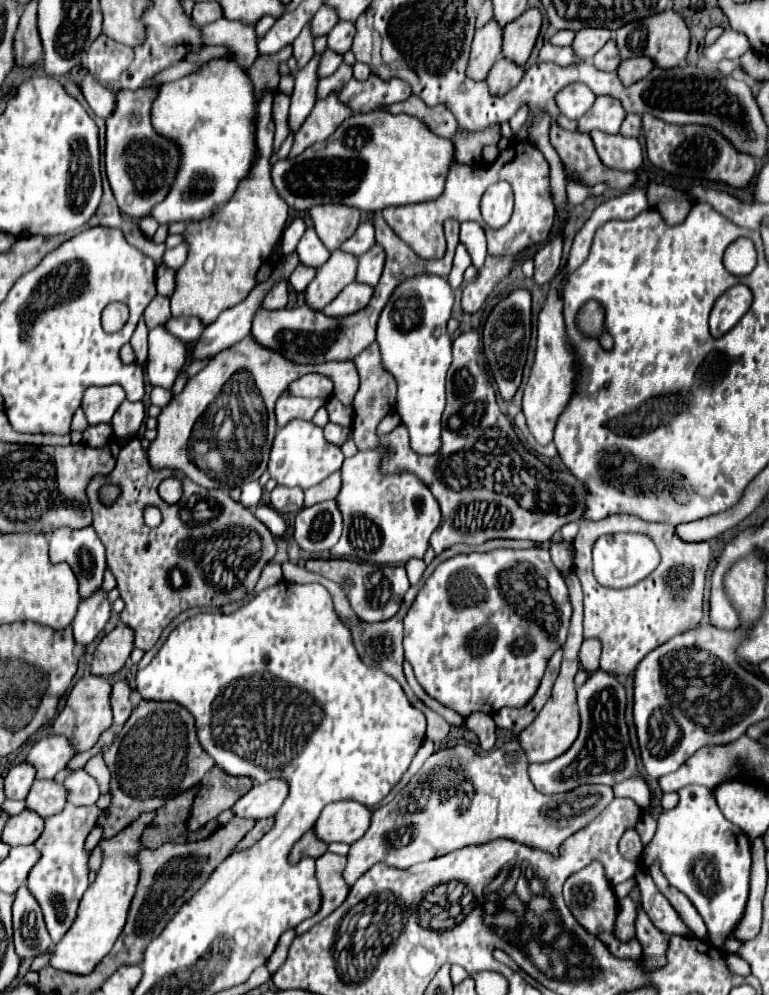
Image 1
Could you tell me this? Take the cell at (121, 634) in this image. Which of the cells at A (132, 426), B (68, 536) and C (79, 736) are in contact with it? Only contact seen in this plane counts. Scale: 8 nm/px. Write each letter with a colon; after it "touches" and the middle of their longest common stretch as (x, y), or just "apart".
A: apart
B: apart
C: touches (99, 675)

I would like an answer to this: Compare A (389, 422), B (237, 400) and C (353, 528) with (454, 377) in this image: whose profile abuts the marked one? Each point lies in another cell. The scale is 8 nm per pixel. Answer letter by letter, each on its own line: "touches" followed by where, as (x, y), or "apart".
A: touches (380, 421)
B: touches (359, 381)
C: touches (417, 478)

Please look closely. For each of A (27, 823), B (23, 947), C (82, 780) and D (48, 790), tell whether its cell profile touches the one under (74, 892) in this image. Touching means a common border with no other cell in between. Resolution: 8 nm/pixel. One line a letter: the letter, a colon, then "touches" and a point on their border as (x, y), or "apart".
A: touches (42, 830)
B: touches (40, 911)
C: touches (79, 805)
D: touches (57, 813)

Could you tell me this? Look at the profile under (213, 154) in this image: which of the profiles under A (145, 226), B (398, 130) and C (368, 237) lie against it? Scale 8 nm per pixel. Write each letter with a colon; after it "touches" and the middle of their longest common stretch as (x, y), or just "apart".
A: touches (155, 218)
B: apart
C: apart

